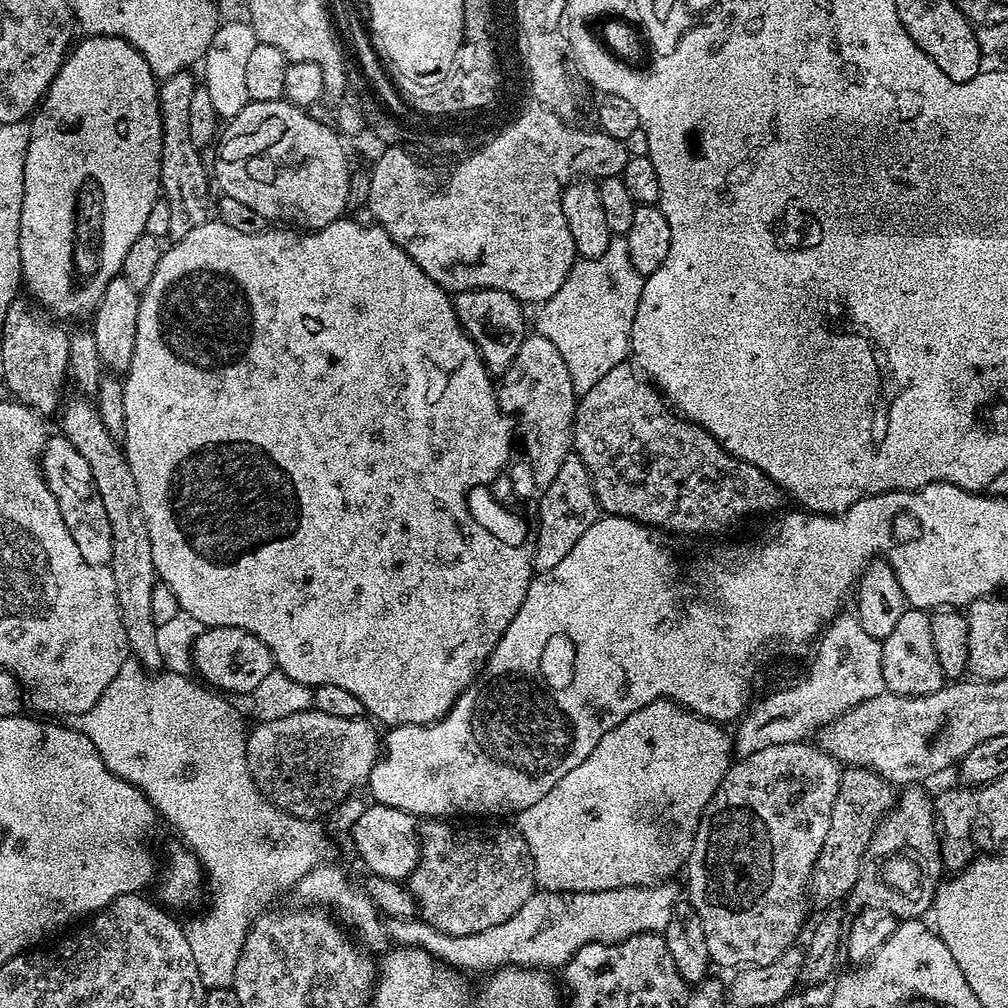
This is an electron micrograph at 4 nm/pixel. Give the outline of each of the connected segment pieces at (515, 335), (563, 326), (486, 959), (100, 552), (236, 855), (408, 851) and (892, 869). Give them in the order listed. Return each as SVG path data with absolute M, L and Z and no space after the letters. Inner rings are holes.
M479 288L455 293L456 317L464 327L464 333L474 342L482 362L493 374L502 374L514 362L526 335L521 301L515 300L506 290Z
M616 234L598 259L577 259L566 281L558 288L558 293L539 307L537 333L554 343L555 349L562 354L562 360L570 370L571 384L578 394L596 386L614 366L625 363L631 349L634 317L638 302L641 301L644 282L645 277L640 276L630 262L627 237Z
M672 882L649 884L646 888L626 888L626 918L622 916L622 910L618 912L618 900L606 898L608 896L600 892L584 892L582 898L582 892L578 892L578 898L570 898L566 902L558 898L558 892L538 890L529 898L526 906L518 910L518 914L498 926L490 926L490 930L478 930L478 934L447 936L435 932L426 921L419 918L389 919L388 932L396 939L397 945L424 948L437 960L457 970L492 970L497 966L553 970L552 968L559 969L567 964L569 958L587 944L614 944L617 940L625 940L639 932L663 933L666 922L670 922L670 914L677 902L678 893ZM582 904L584 914L576 912L574 916L574 908Z
M62 434L49 435L44 442L40 455L40 469L44 475L50 494L58 502L58 510L62 510L62 522L66 522L66 530L70 530L70 538L78 546L78 551L86 562L107 565L112 559L112 535L110 534L110 518L106 518L106 510L102 506L102 498L98 498L98 486L94 486L94 474L90 474L90 466L86 458L74 450L74 446Z
M129 658L126 662L122 662L122 670L118 670L114 682L110 682L110 686L106 686L102 698L98 698L98 702L94 702L94 706L90 706L90 710L86 710L86 714L78 717L78 730L82 734L86 734L86 738L90 738L90 742L94 744L94 750L98 750L102 762L106 762L106 766L111 772L118 774L118 778L129 780L138 790L142 790L144 796L155 805L159 815L163 819L165 816L180 831L181 838L188 843L185 844L187 851L195 854L197 860L200 861L200 867L207 873L206 882L210 887L210 896L212 892L212 908L205 910L204 917L201 920L187 922L186 931L190 949L191 953L194 954L195 965L198 966L198 977L204 983L205 989L230 988L236 982L234 970L238 970L238 954L242 954L242 946L246 942L248 929L252 927L253 920L261 915L261 898L282 888L291 889L302 877L310 874L310 870L314 870L320 864L335 861L337 859L335 857L336 844L328 837L328 832L323 828L323 823L320 820L303 820L294 814L283 812L262 795L258 786L252 780L250 766L248 765L249 729L244 728L244 724L246 725L245 717L240 715L231 699L225 698L219 691L213 690L195 679L193 679L194 681L188 679L192 678L178 672L167 670L161 670L157 673L150 672L143 668L139 662Z
M375 802L369 805L369 808L364 808L357 814L356 821L352 824L352 844L371 875L401 882L407 881L408 875L414 870L420 857L417 817L394 806Z
M912 786L899 793L898 799L876 825L871 842L872 856L876 856L880 864L888 864L887 886L900 888L900 896L908 896L908 904L916 908L916 918L923 917L931 909L946 872L934 800L920 790Z

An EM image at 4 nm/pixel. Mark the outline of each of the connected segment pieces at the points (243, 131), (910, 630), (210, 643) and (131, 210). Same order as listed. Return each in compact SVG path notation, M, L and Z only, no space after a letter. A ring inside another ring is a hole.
M281 98L272 101L251 101L233 120L227 121L219 137L220 149L216 152L214 184L223 195L235 198L250 210L262 214L269 222L280 226L295 226L300 230L315 230L330 226L341 219L348 208L348 156L344 153L345 141L335 127L327 128L315 120L305 109L296 108Z
M909 607L882 642L882 673L887 691L896 696L925 696L944 687L946 677L934 651L932 617L925 609Z
M205 627L192 648L192 662L195 671L200 671L199 679L224 694L255 692L260 687L262 678L274 670L268 647L254 638L254 634L237 628Z
M117 36L83 37L80 45L69 51L63 66L53 78L47 93L38 105L38 111L30 120L30 142L24 159L24 193L22 194L22 218L20 219L20 275L27 295L57 321L80 320L91 317L106 286L124 271L126 254L140 236L145 235L146 218L150 206L161 195L160 163L162 162L162 118L160 117L160 89L156 75L150 70L146 58L130 42Z

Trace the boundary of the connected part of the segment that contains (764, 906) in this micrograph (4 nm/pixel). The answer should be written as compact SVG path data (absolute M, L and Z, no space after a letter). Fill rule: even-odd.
M801 742L767 746L766 749L758 750L757 753L750 754L748 757L739 758L722 778L714 798L710 798L710 802L698 822L694 846L690 850L686 865L686 873L688 872L686 899L689 904L693 904L697 914L700 915L702 934L706 938L708 959L713 965L721 964L724 968L736 970L741 966L774 962L774 958L778 958L778 954L782 954L797 943L796 935L799 934L800 927L804 924L804 915L808 910L810 911L810 901L806 895L808 879L815 866L815 860L819 856L819 851L822 849L822 842L825 841L826 830L829 829L831 803L834 802L835 794L838 792L841 771L841 765L833 756L827 756L823 748L812 742Z

